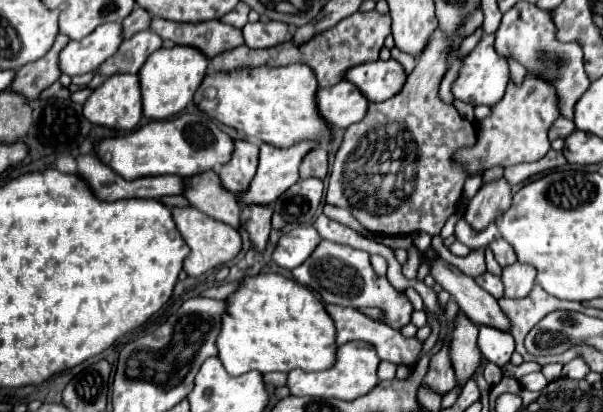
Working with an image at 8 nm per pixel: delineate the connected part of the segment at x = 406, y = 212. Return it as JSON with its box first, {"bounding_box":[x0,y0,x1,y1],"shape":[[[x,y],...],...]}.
{"bounding_box":[326,29,476,235],"shape":[[[436,29],[436,31],[430,35],[424,51],[420,53],[414,71],[406,77],[404,87],[402,87],[394,97],[390,97],[388,101],[370,103],[366,117],[364,117],[360,123],[354,123],[354,125],[350,125],[350,127],[346,129],[344,141],[342,141],[342,145],[340,145],[340,149],[338,149],[338,153],[336,153],[336,159],[334,159],[334,163],[332,163],[332,171],[330,171],[330,179],[328,179],[328,191],[326,191],[326,203],[348,209],[350,213],[354,213],[354,217],[358,217],[358,221],[360,221],[368,231],[372,231],[372,233],[376,233],[376,235],[412,235],[412,233],[416,233],[416,231],[426,231],[426,233],[434,235],[434,229],[440,229],[440,221],[446,221],[446,219],[456,211],[456,205],[458,205],[458,201],[460,201],[460,197],[462,197],[462,187],[464,187],[466,173],[464,173],[462,167],[458,167],[458,165],[452,163],[452,153],[460,147],[460,141],[472,141],[472,143],[474,143],[474,141],[476,141],[476,131],[474,131],[474,123],[472,123],[472,121],[464,119],[452,105],[448,105],[448,103],[444,103],[444,101],[438,99],[438,85],[440,85],[442,75],[444,75],[444,71],[446,71],[446,59],[448,59],[448,53],[450,53],[450,49],[452,49],[452,43],[454,43],[454,37],[452,37],[450,33],[444,33],[442,29]]]}

